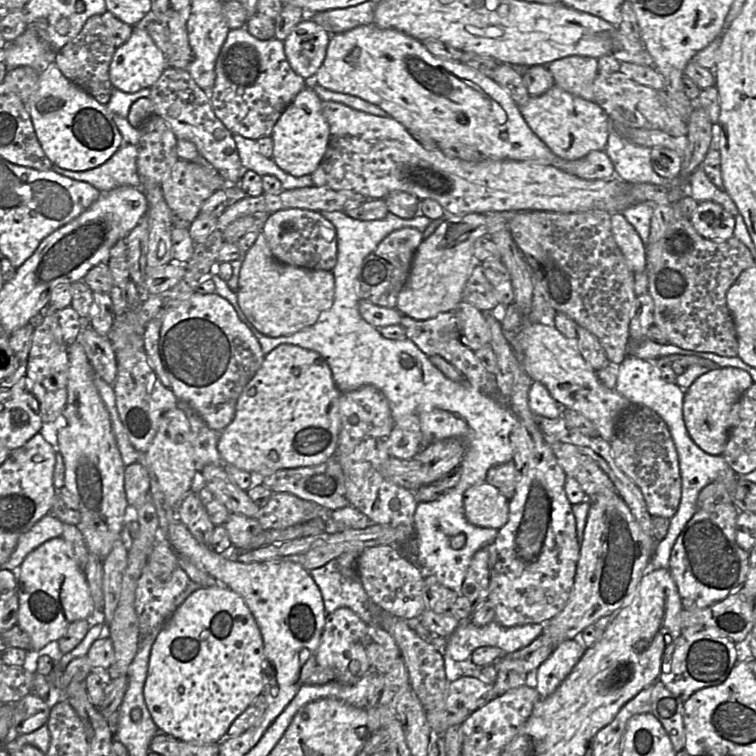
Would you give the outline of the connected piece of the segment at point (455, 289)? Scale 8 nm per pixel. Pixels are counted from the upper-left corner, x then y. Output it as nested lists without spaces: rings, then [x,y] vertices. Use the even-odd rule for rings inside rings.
[[[489,212],[452,217],[444,221],[427,238],[423,239],[414,253],[408,278],[398,293],[396,309],[417,320],[426,320],[439,313],[453,311],[462,301],[465,284],[476,261],[473,248],[480,237],[489,237],[496,231],[508,228],[516,212]]]

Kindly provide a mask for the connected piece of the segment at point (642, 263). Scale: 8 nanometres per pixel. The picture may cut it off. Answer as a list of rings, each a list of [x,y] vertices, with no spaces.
[[[621,213],[611,215],[613,238],[634,273],[646,272],[646,245]]]

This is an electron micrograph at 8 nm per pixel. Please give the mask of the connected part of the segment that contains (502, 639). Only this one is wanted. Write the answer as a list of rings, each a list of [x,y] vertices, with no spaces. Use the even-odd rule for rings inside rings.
[[[471,618],[460,621],[458,628],[447,637],[443,649],[448,662],[468,660],[477,648],[483,646],[497,647],[504,653],[516,652],[540,636],[544,627],[544,623],[505,627],[495,620],[478,627]]]

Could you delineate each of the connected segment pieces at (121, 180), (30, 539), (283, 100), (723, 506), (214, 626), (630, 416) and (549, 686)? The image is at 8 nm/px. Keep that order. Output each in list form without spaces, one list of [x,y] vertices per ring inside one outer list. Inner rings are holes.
[[[123,145],[103,164],[85,171],[71,171],[53,166],[52,169],[66,177],[91,184],[101,192],[121,186],[141,188],[137,172],[137,146]]]
[[[51,513],[43,516],[29,531],[19,538],[13,553],[1,565],[1,569],[9,569],[16,573],[25,557],[32,550],[52,538],[62,536],[63,524]]]
[[[246,28],[230,29],[215,63],[215,83],[209,98],[214,114],[232,134],[256,141],[271,137],[284,110],[307,84],[291,69],[283,41],[261,41]]]
[[[732,502],[711,504],[708,508],[697,510],[677,537],[669,558],[669,567],[678,589],[683,609],[702,609],[725,599],[732,592],[741,589],[746,581],[749,568],[749,551],[736,542],[736,520],[740,511]]]
[[[227,586],[200,587],[174,610],[157,636],[150,654],[144,698],[161,732],[201,745],[222,741],[234,720],[264,688],[263,639],[245,601]]]
[[[630,405],[621,414],[610,445],[618,467],[640,489],[651,517],[671,519],[681,499],[681,476],[677,450],[664,420],[647,407]]]
[[[579,638],[566,640],[537,668],[537,691],[541,698],[553,694],[569,676],[586,647]]]

